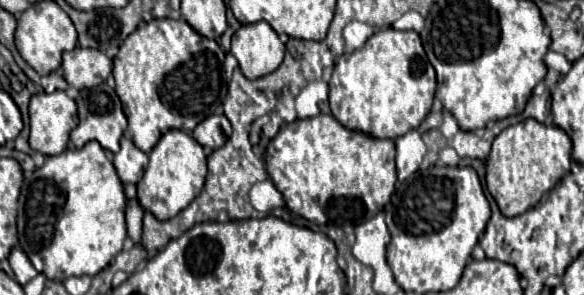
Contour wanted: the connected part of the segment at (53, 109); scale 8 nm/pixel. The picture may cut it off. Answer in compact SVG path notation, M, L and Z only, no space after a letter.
M55 90L51 94L45 94L45 92L35 94L35 96L31 96L31 102L29 102L29 126L31 126L29 146L35 152L41 152L45 156L63 152L69 142L69 132L75 128L77 122L79 122L77 104L63 90Z

